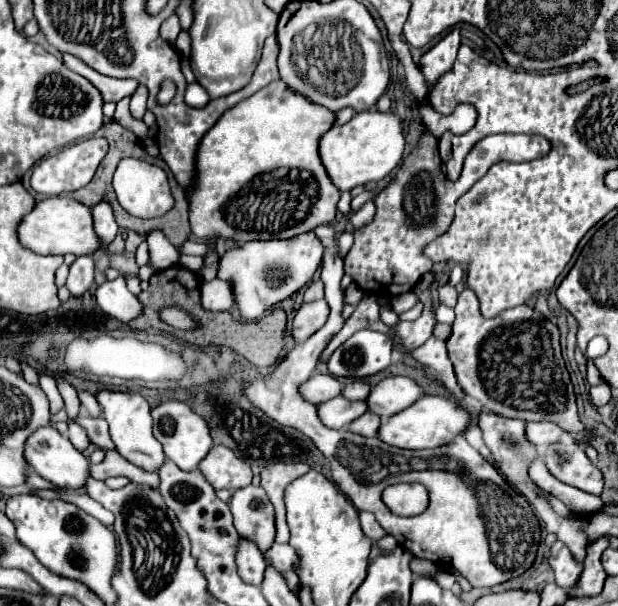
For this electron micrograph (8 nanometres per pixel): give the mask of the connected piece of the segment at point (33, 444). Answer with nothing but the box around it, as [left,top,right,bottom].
[25,425,89,489]

